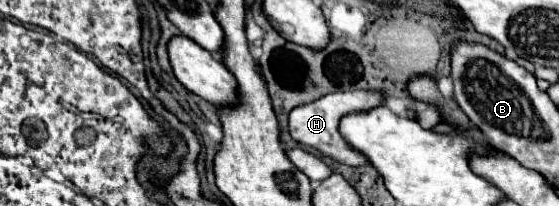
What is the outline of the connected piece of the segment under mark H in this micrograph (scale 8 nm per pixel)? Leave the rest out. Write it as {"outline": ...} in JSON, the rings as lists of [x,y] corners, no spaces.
{"outline":[[[373,91],[329,93],[317,101],[297,105],[289,113],[289,133],[297,143],[313,147],[321,155],[327,155],[327,157],[331,157],[343,165],[361,165],[361,163],[367,163],[367,159],[359,151],[353,151],[353,147],[347,147],[345,139],[341,139],[341,135],[337,131],[337,123],[341,119],[341,115],[347,115],[349,111],[367,111],[369,107],[377,107],[377,105],[379,105],[379,99],[377,99],[377,93],[373,93]]]}

